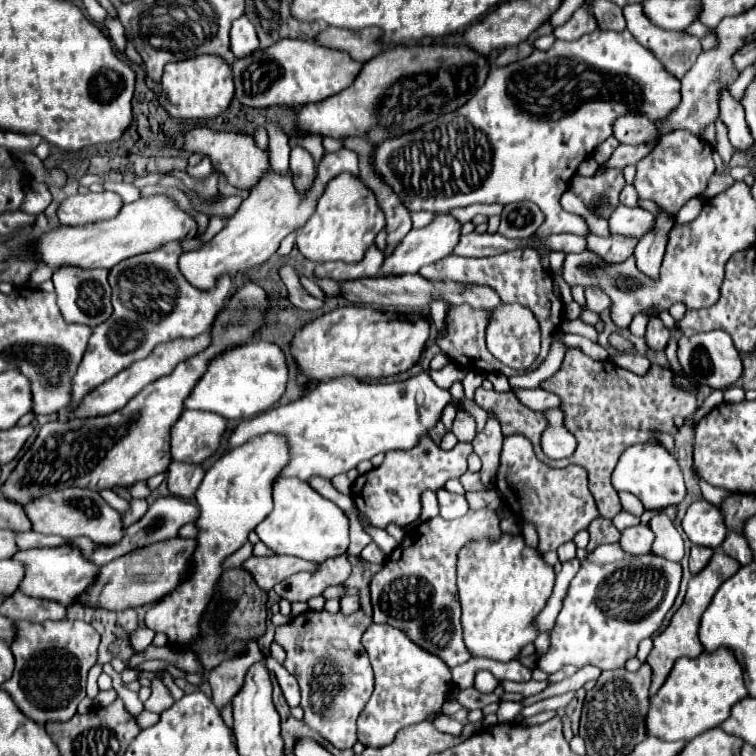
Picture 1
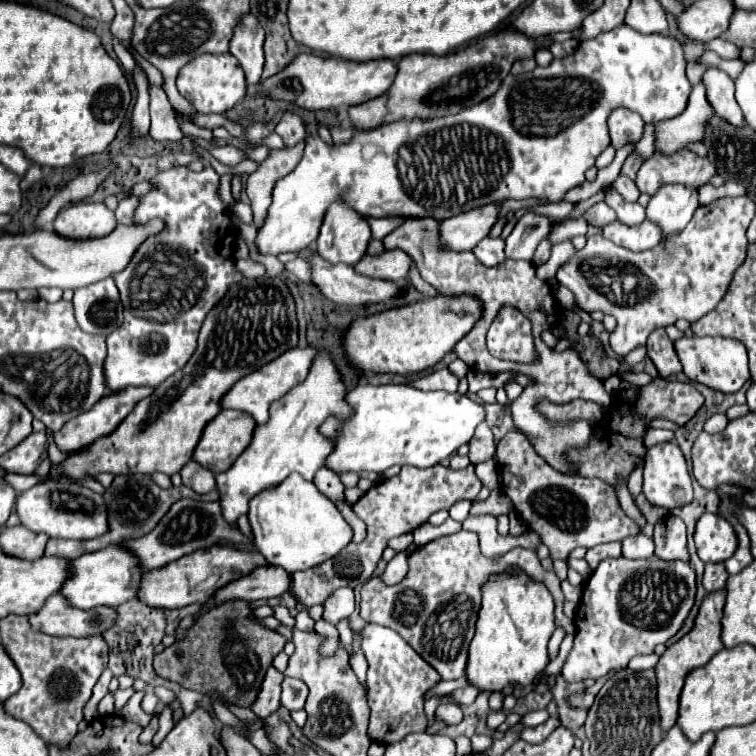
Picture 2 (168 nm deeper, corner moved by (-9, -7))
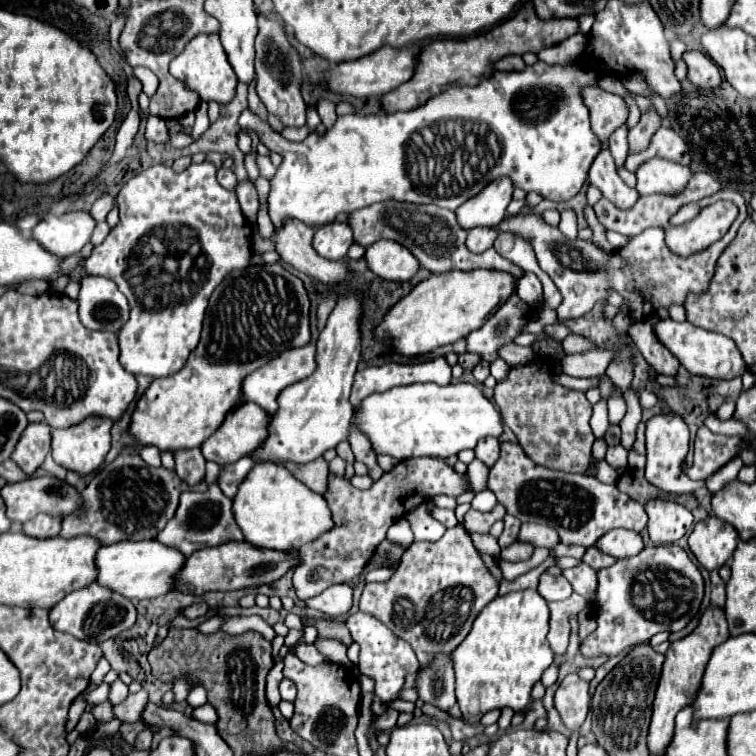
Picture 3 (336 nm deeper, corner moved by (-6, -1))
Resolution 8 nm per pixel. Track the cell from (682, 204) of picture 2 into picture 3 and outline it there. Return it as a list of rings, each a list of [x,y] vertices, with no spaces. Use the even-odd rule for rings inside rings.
[[[652,158],[638,168],[636,178],[638,178],[636,190],[642,196],[682,194],[692,178],[692,170],[664,158]]]

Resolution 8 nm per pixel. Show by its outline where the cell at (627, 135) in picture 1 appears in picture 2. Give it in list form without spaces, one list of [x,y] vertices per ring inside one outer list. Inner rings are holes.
[[[615,108],[609,118],[609,136],[611,136],[611,146],[621,148],[627,142],[639,142],[643,134],[643,120],[637,116],[637,112],[631,112],[627,108]]]

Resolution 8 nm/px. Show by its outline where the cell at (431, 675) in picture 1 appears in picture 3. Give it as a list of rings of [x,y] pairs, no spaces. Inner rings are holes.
[[[356,612],[356,614],[348,616],[346,626],[350,630],[352,640],[360,646],[358,670],[360,670],[360,674],[374,680],[374,694],[384,704],[390,704],[390,702],[398,700],[400,692],[402,692],[402,686],[404,686],[404,680],[406,680],[406,674],[416,674],[418,668],[420,668],[412,646],[408,642],[404,642],[402,638],[394,636],[392,630],[388,630],[378,618],[370,616],[370,614]]]

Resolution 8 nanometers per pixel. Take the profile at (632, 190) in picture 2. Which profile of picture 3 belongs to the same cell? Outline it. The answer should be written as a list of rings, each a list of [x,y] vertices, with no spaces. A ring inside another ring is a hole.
[[[620,126],[620,128],[610,136],[610,142],[608,142],[610,152],[612,152],[614,162],[616,162],[616,166],[618,166],[618,168],[622,168],[622,166],[624,166],[624,160],[626,160],[626,156],[628,156],[628,142],[626,142],[626,134],[628,134],[626,126]]]

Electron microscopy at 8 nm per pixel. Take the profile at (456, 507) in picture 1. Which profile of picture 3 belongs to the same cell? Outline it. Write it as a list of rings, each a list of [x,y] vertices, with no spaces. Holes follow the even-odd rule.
[[[420,504],[418,508],[410,510],[406,514],[406,520],[410,522],[416,540],[438,540],[446,532],[446,526],[440,524],[438,520],[434,520],[426,512],[426,504]]]

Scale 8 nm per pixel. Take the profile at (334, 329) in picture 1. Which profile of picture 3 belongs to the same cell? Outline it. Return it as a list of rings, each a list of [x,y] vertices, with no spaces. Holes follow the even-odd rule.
[[[454,270],[432,274],[428,280],[418,282],[408,296],[398,300],[392,310],[384,314],[378,326],[382,326],[384,334],[388,334],[394,352],[408,358],[428,354],[478,330],[486,318],[514,292],[514,284],[516,280],[510,274],[496,270]]]

